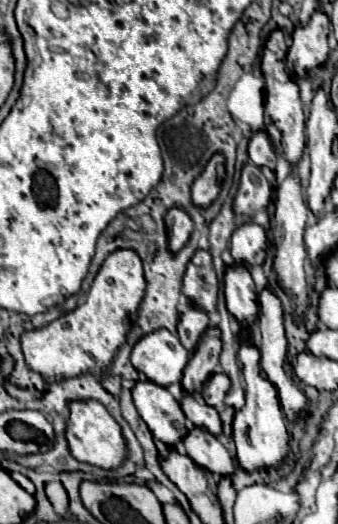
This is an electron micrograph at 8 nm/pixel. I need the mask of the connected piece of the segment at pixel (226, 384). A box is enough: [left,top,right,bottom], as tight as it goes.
[201,374,231,408]

